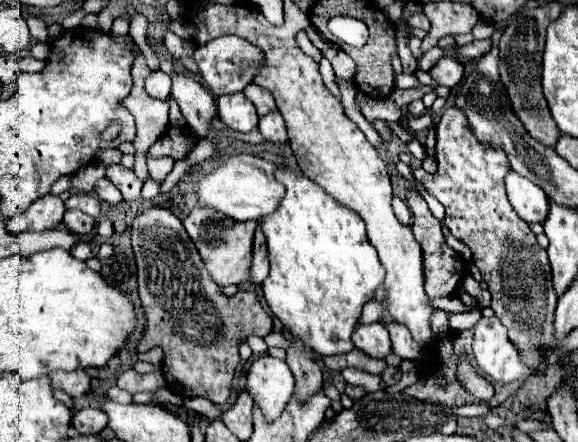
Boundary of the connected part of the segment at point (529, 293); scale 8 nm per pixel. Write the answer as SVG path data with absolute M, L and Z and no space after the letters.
M447 108L443 112L439 124L435 126L435 134L437 134L437 164L439 164L437 174L427 174L423 170L415 170L413 174L445 206L445 226L449 228L449 232L471 248L473 262L477 264L483 280L489 286L491 308L507 328L511 342L521 350L523 362L527 362L529 366L541 364L543 358L539 346L549 342L553 334L553 312L557 306L557 292L553 288L547 252L537 244L535 234L517 216L517 212L513 212L513 206L507 200L503 178L509 172L509 162L501 150L491 150L473 136L469 122L465 118L459 118L457 108Z

